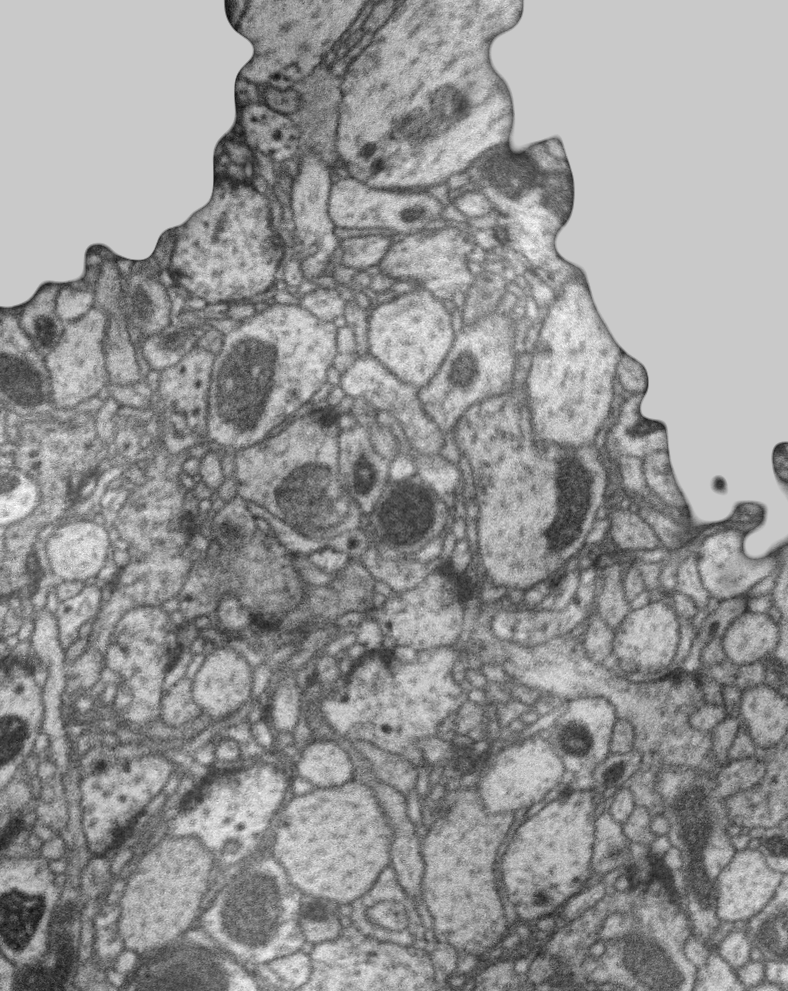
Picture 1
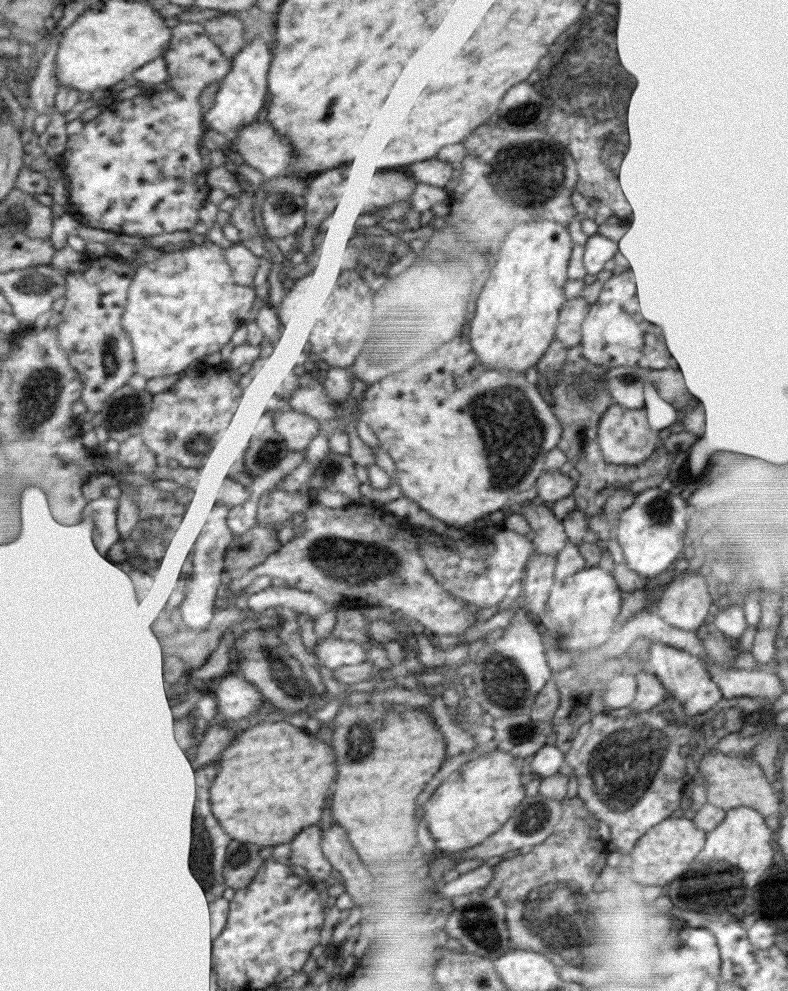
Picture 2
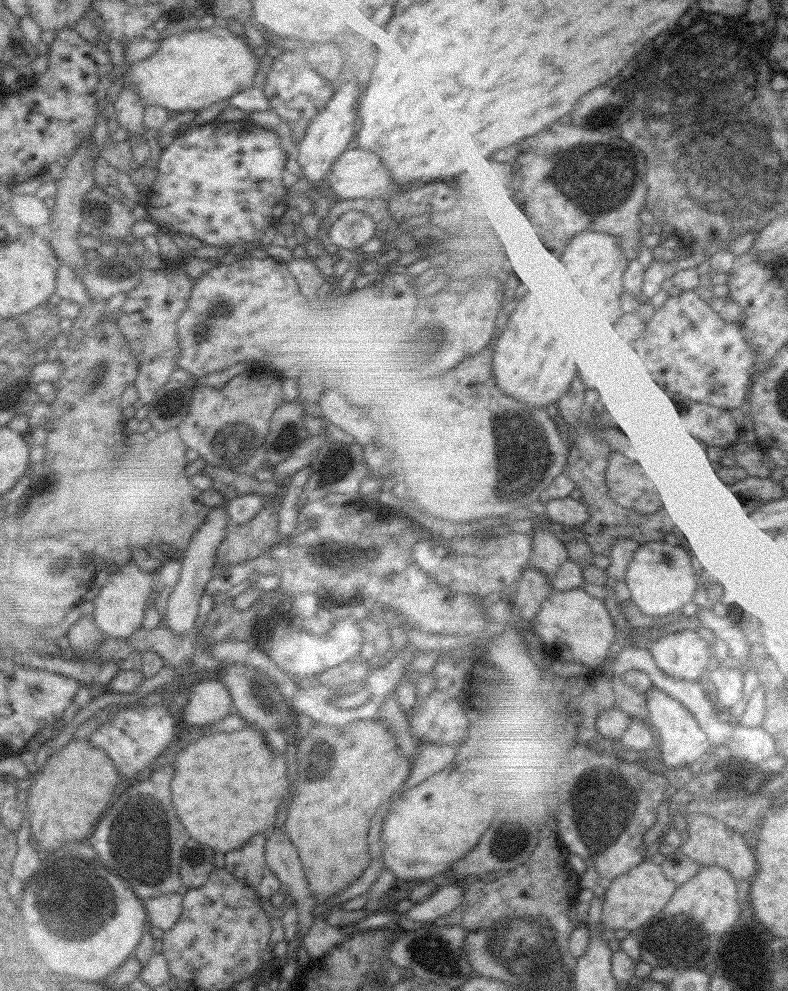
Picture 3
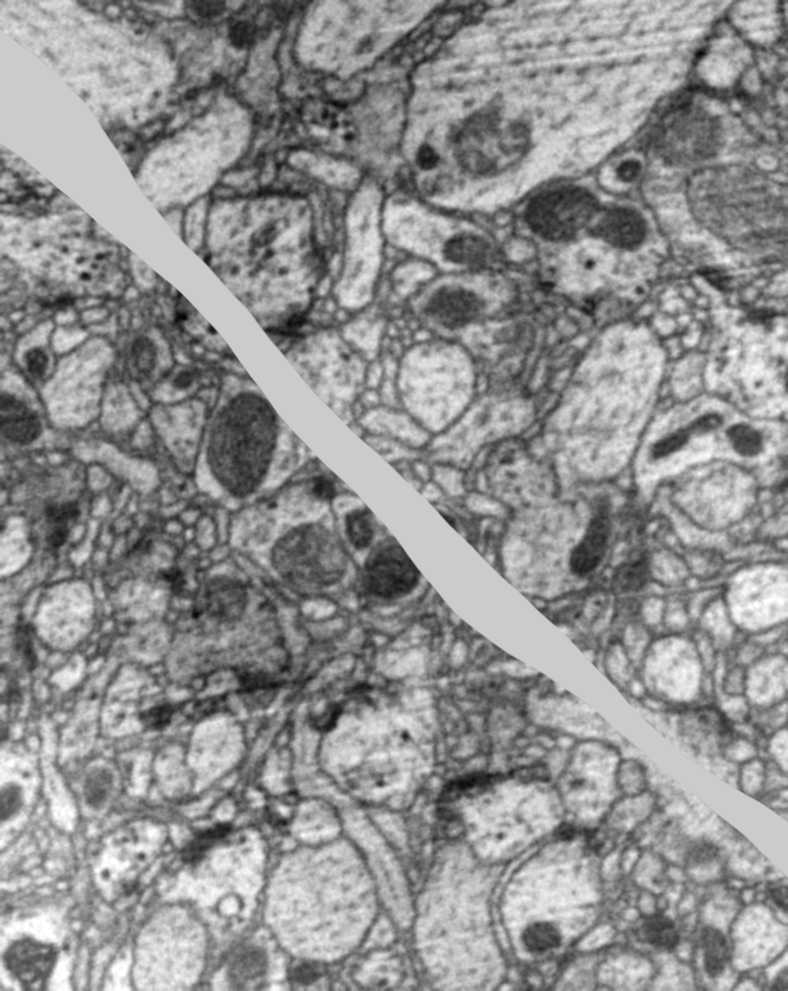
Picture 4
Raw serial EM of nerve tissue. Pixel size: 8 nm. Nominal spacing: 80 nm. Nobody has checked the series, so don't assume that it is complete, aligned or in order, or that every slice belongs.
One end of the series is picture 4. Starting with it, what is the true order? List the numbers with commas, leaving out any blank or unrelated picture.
4, 1, 3, 2

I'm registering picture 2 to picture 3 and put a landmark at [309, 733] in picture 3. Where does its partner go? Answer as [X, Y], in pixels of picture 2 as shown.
[347, 724]

